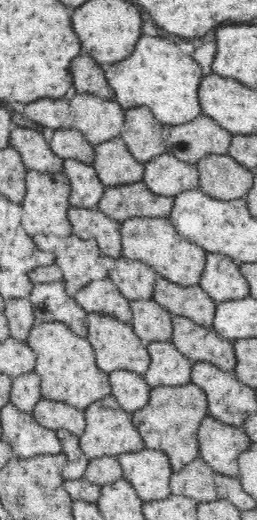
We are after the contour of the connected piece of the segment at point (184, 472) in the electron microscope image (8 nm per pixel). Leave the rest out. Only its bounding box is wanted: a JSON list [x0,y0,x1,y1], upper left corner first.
[171,459,218,503]

